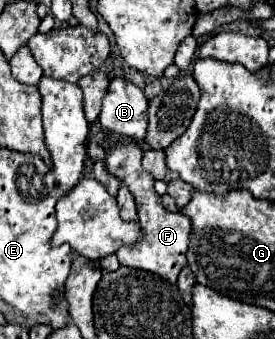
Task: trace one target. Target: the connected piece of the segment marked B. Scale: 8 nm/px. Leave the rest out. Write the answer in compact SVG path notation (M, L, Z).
M113 78L103 98L99 124L109 134L141 142L147 134L147 108L141 88L125 78Z

